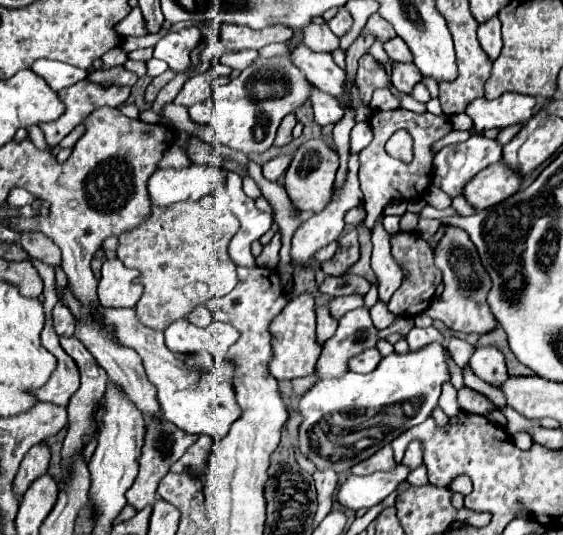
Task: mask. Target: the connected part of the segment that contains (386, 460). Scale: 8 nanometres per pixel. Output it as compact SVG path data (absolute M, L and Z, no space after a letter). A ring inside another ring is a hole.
M388 444L380 449L376 454L373 454L368 460L362 460L362 464L356 464L352 468L352 474L358 476L366 476L372 472L390 472L394 470L396 462L394 462L393 450ZM382 452L382 454L380 454ZM370 460L370 462L368 462Z

